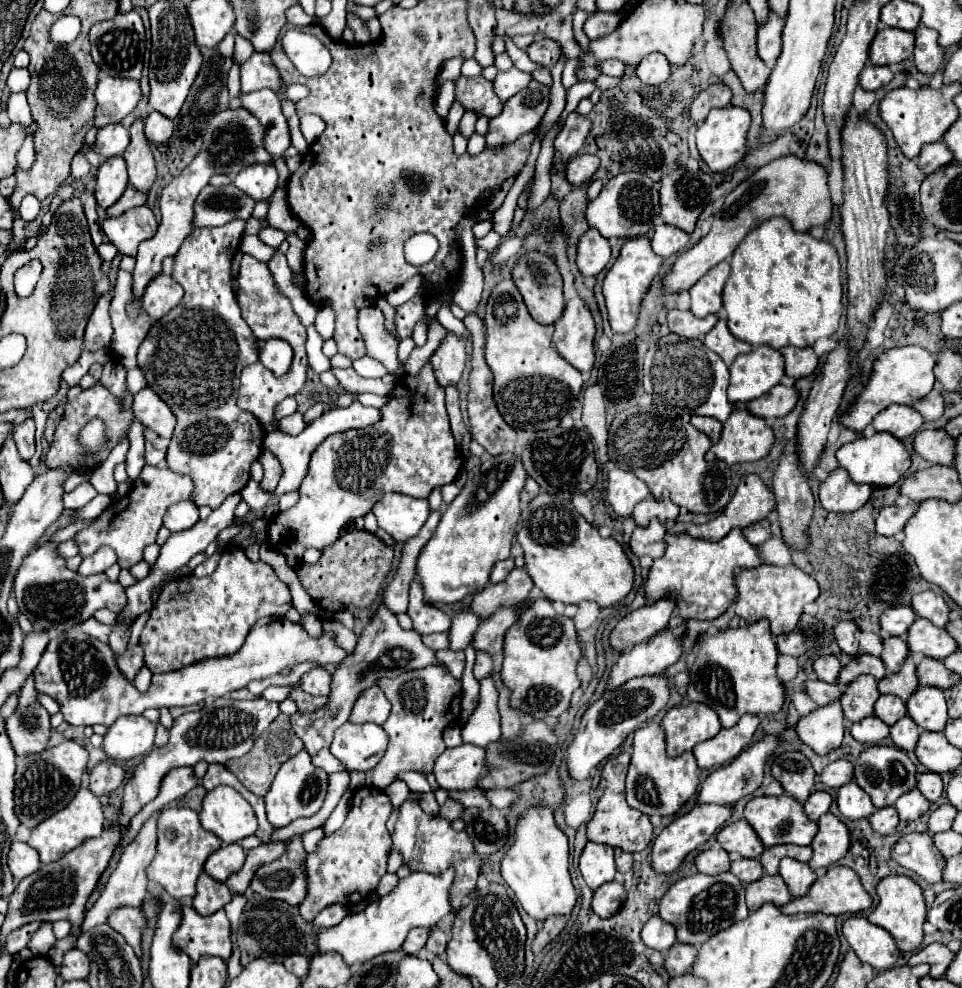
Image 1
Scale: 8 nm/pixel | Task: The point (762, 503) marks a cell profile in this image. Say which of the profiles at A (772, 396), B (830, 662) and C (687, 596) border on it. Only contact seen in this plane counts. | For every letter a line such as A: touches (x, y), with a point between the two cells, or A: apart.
A: apart
B: apart
C: touches (704, 538)

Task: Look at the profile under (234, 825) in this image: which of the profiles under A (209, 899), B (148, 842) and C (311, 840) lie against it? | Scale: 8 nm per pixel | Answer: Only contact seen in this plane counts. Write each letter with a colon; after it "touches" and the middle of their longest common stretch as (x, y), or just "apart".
A: apart
B: apart
C: apart

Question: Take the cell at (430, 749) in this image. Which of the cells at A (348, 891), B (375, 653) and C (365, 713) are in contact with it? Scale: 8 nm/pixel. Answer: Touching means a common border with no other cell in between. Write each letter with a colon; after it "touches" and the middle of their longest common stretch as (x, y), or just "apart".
A: touches (374, 787)
B: touches (407, 671)
C: touches (387, 700)

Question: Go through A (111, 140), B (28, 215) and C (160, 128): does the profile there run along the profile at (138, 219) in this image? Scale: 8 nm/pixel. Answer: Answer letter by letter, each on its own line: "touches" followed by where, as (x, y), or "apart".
A: apart
B: apart
C: apart

